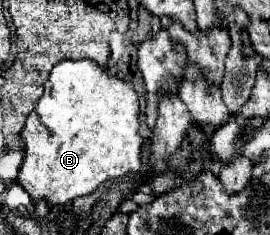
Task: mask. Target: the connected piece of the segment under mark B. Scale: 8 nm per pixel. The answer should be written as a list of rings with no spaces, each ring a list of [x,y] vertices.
[[[61,61],[51,71],[45,93],[39,99],[35,111],[27,117],[21,131],[25,143],[25,157],[19,169],[17,183],[29,193],[33,203],[45,201],[47,205],[65,205],[75,197],[85,197],[99,187],[135,175],[141,169],[141,145],[139,131],[139,101],[131,83],[111,77],[107,69],[89,61]]]

